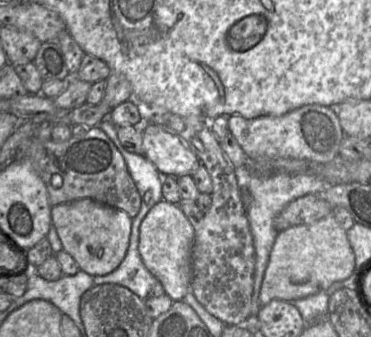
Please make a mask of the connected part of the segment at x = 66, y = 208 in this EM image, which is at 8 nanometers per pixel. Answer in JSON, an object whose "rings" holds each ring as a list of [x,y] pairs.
{"rings":[[[80,198],[51,207],[51,222],[63,250],[77,262],[80,270],[92,275],[107,275],[124,259],[130,240],[132,218],[123,210],[91,198]]]}

